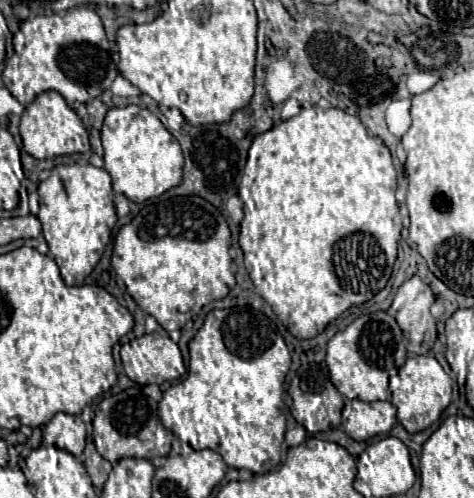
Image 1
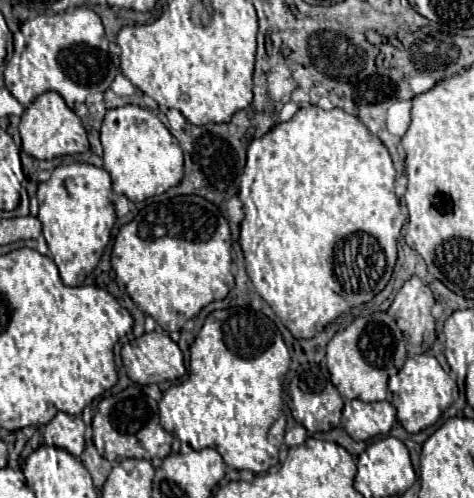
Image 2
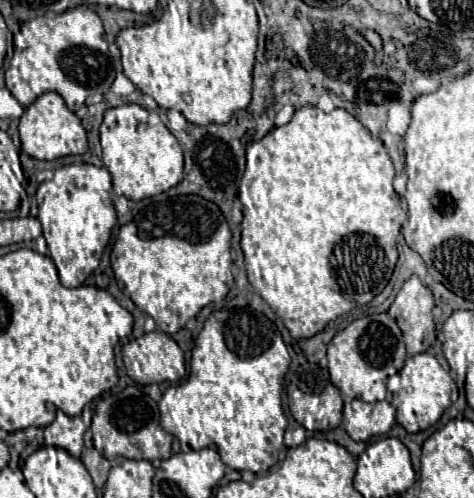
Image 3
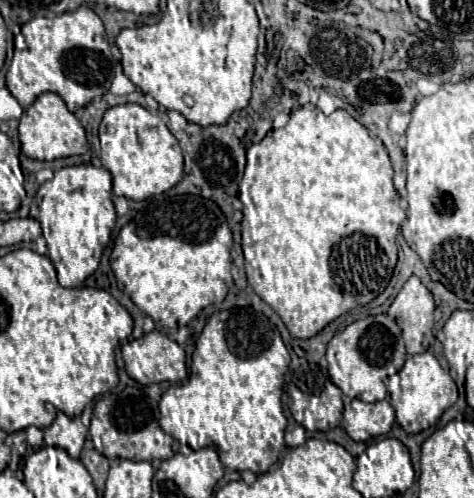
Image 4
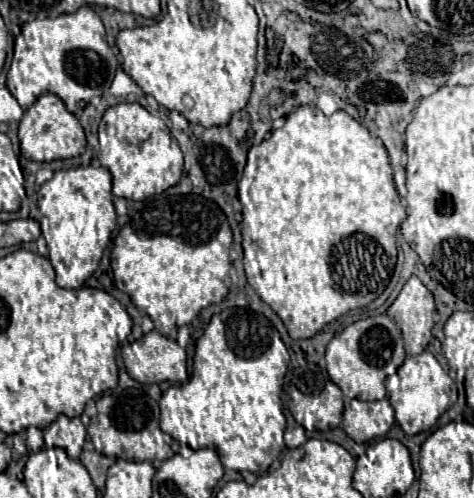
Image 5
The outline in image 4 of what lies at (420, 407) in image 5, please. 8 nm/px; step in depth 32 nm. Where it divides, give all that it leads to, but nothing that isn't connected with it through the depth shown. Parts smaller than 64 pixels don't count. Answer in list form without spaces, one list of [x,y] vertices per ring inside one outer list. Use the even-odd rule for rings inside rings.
[[[422,352],[416,356],[408,356],[404,366],[386,381],[390,403],[396,414],[396,423],[404,428],[408,434],[418,434],[438,422],[442,412],[451,407],[453,401],[455,382],[448,372],[442,370],[440,362],[430,354]]]

